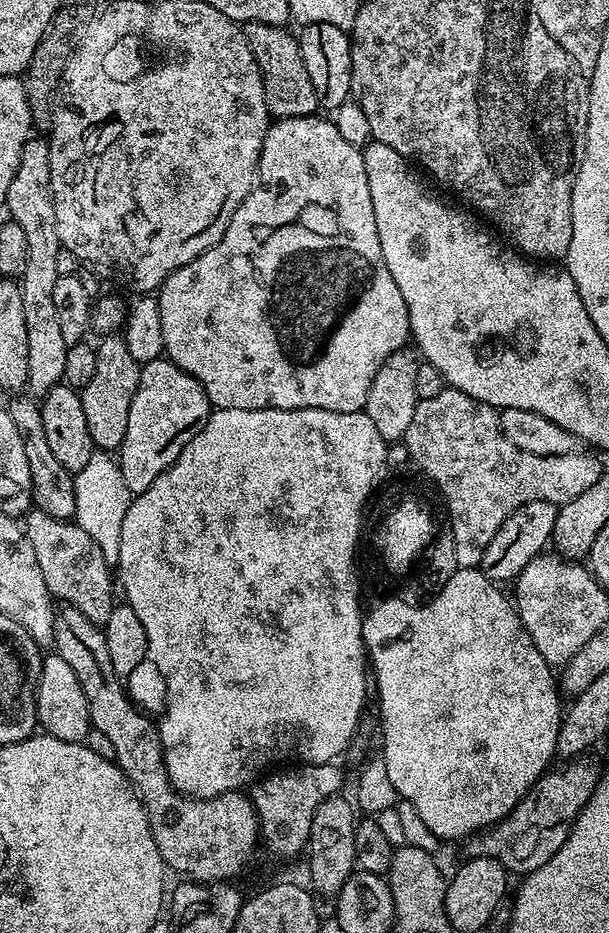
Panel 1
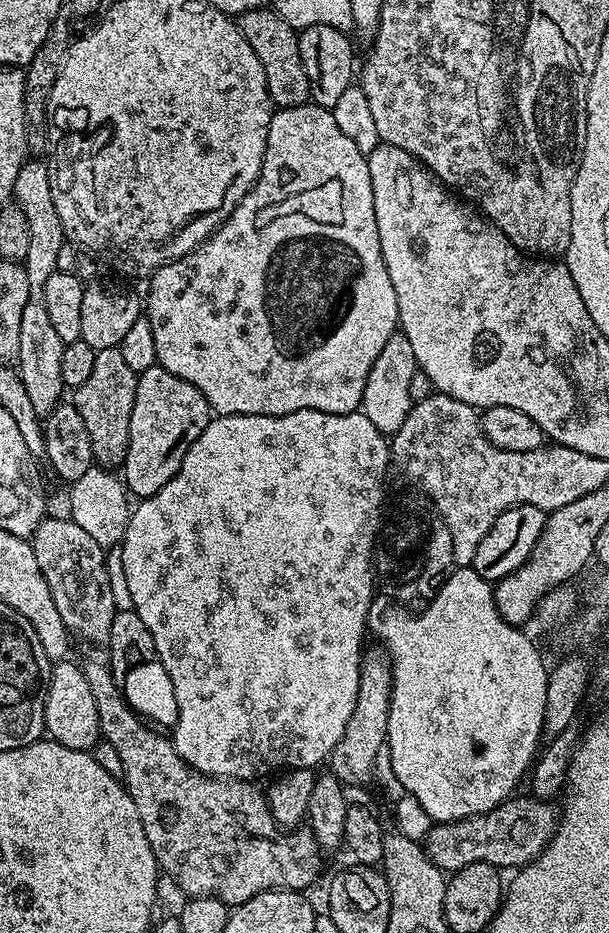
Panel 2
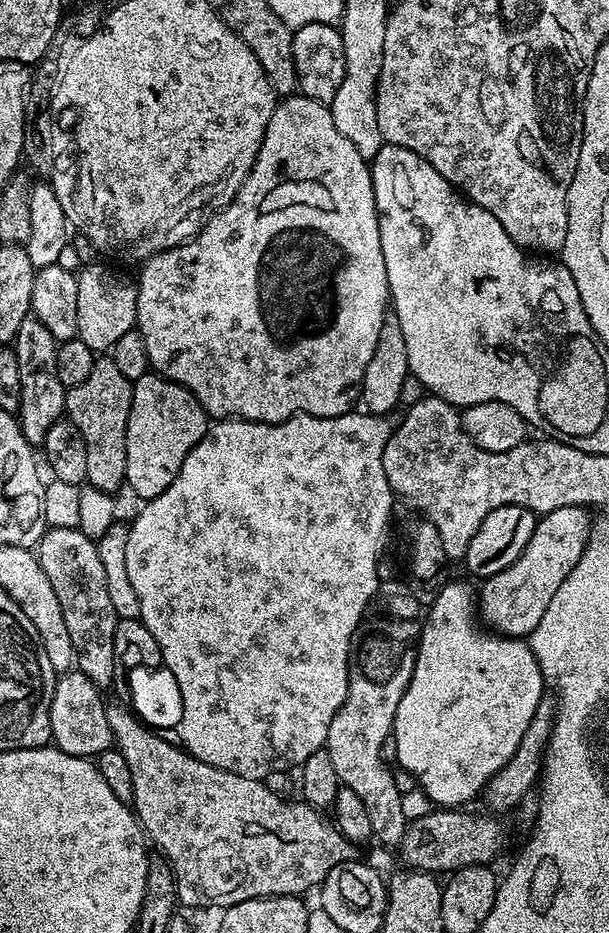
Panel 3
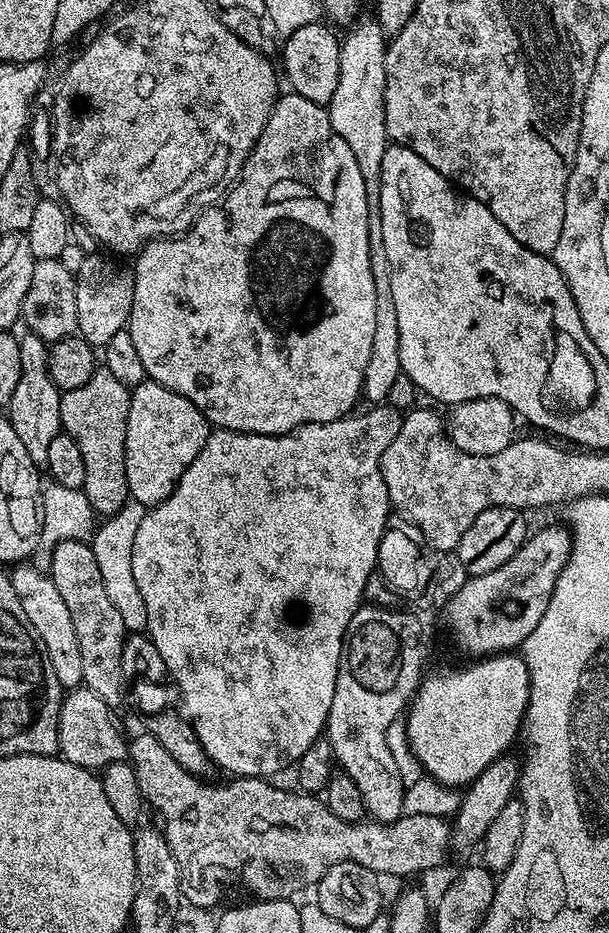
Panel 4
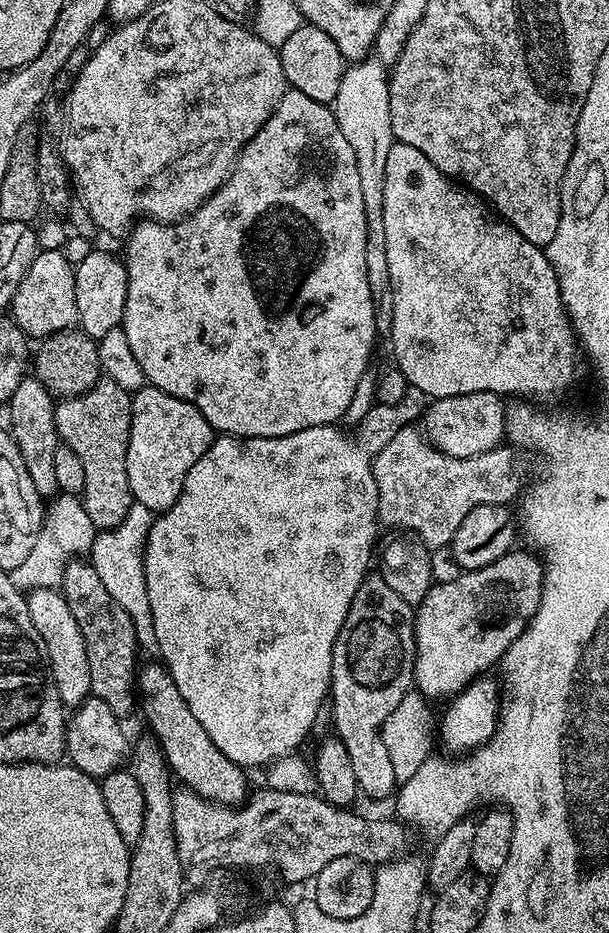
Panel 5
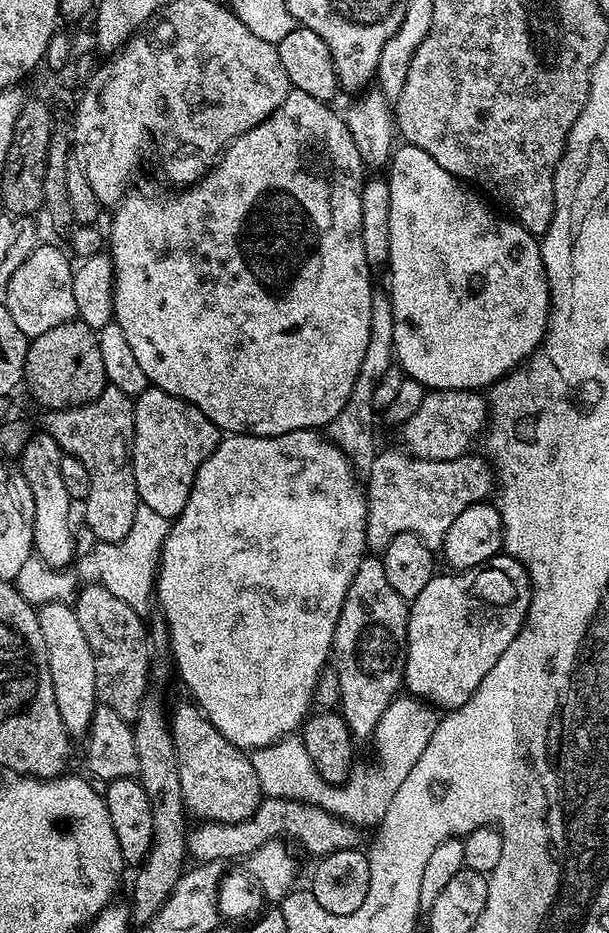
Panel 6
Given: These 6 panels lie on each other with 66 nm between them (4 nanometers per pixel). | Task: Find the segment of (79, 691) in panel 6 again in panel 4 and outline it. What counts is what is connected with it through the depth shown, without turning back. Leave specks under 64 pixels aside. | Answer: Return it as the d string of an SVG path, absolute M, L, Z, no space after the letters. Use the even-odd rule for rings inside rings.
M16 566L11 569L10 575L14 594L18 594L18 602L22 602L22 610L26 613L26 618L38 630L38 638L42 638L42 646L46 646L46 654L50 654L50 666L54 666L54 674L58 677L60 687L65 690L79 688L83 685L82 678L82 650L78 646L78 634L74 630L74 621L70 618L70 609L66 607L66 601L58 595L58 589L54 587L51 575L47 571L35 566Z

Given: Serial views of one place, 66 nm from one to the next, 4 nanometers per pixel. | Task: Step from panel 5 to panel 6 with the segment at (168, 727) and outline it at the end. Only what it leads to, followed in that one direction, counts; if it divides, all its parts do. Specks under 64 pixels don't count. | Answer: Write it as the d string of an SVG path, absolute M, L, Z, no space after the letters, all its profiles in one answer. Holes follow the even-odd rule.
M195 703L180 704L170 712L178 778L182 778L184 807L200 822L237 824L248 820L260 805L262 793L249 757L222 735Z

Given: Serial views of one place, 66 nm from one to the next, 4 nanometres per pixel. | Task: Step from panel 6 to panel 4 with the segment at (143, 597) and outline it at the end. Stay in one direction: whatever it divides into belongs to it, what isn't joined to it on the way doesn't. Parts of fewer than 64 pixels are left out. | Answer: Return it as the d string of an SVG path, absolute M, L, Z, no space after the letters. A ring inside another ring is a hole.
M130 500L124 504L122 510L107 517L95 529L90 543L94 550L94 558L97 559L98 570L101 571L102 584L109 595L110 602L117 607L118 614L121 615L123 624L129 633L144 632L148 623L146 622L146 602L142 599L142 594L138 591L137 582L134 579L133 558L134 539L138 534L138 527L147 512L147 507L136 501Z

